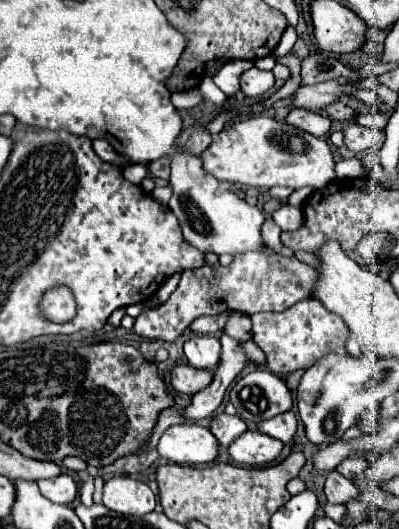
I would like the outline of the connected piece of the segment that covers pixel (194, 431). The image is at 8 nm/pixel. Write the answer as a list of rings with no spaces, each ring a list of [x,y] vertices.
[[[194,422],[170,426],[158,442],[160,458],[174,464],[208,464],[218,456],[214,434]]]

